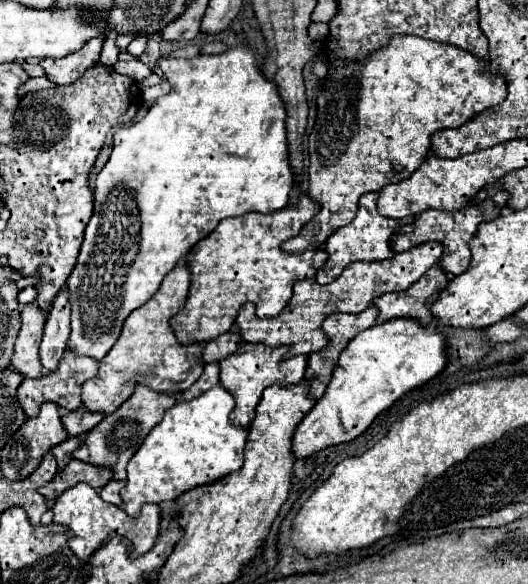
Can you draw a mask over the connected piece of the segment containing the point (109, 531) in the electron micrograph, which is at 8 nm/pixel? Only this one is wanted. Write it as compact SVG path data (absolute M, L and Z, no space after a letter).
M78 483L70 489L66 489L52 505L54 513L54 523L68 525L74 531L74 537L68 539L70 549L78 555L78 559L88 559L100 545L104 545L108 539L122 535L130 539L132 543L132 553L134 555L144 555L148 553L158 537L160 531L160 507L154 503L148 503L142 507L140 517L128 517L124 509L106 503L96 489L92 489L88 483Z

